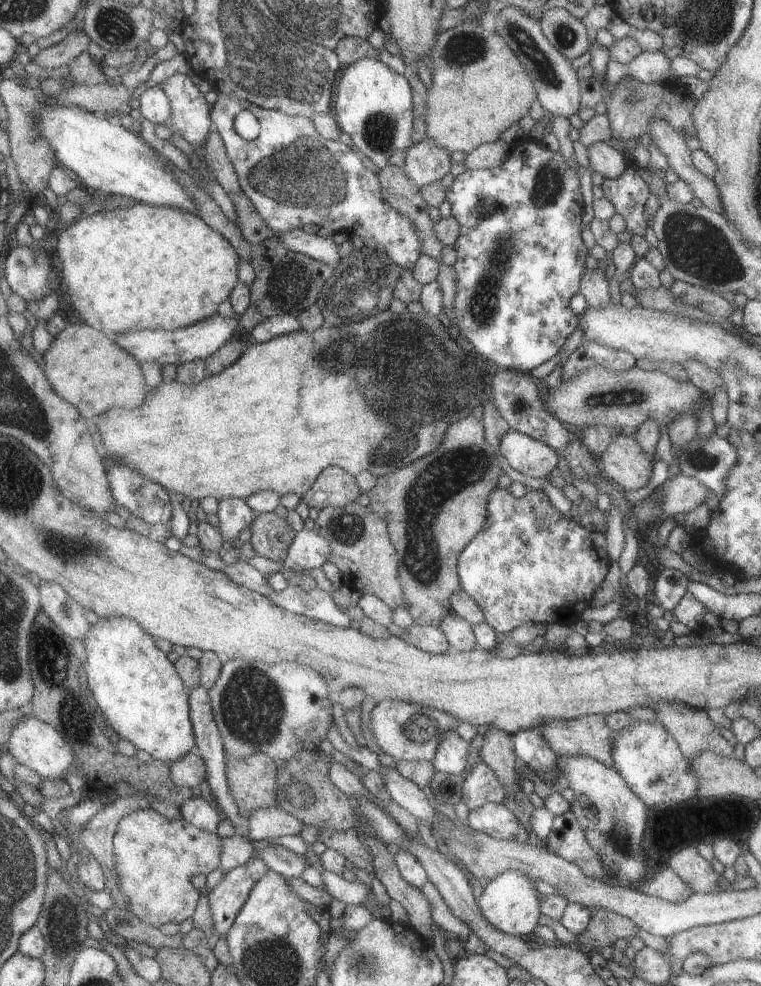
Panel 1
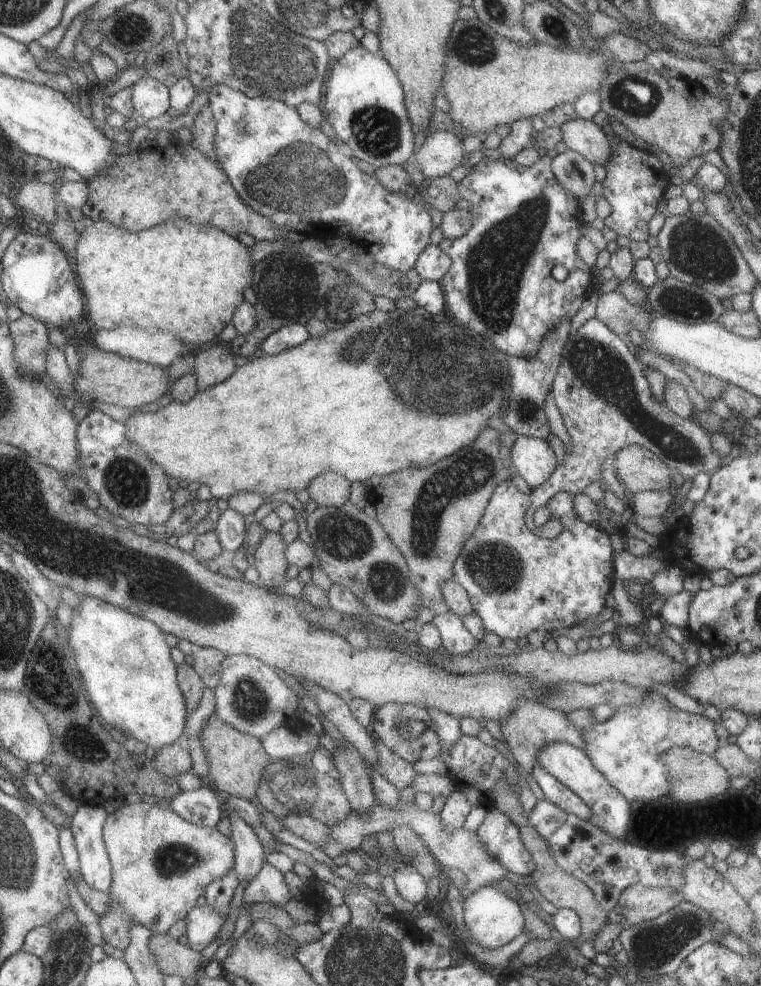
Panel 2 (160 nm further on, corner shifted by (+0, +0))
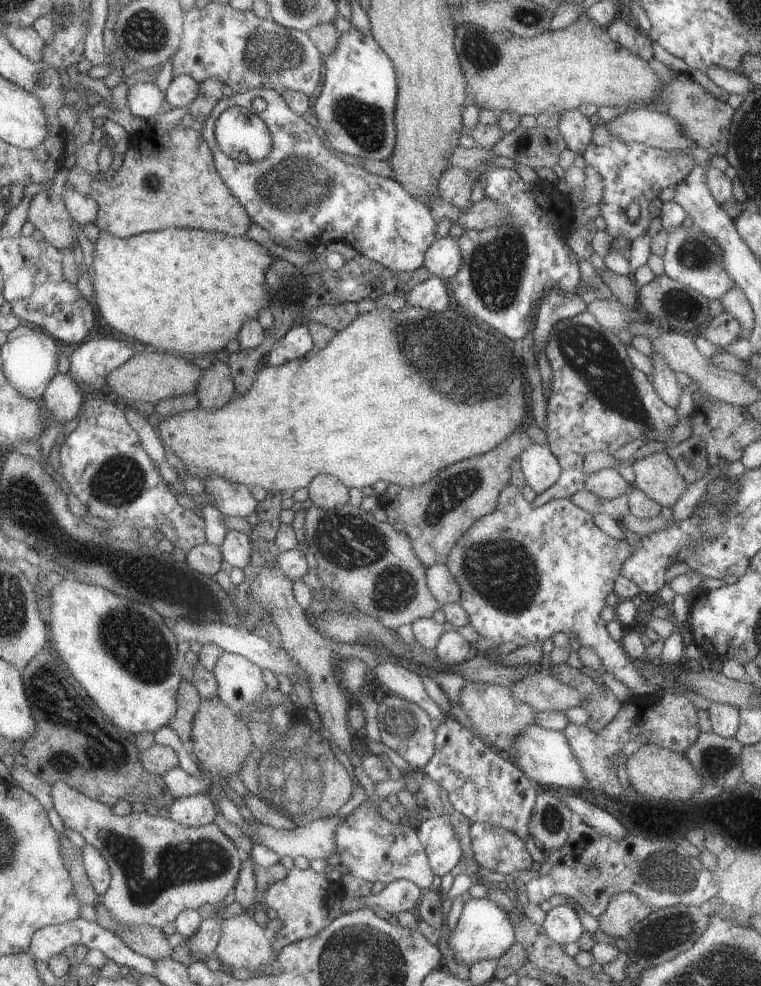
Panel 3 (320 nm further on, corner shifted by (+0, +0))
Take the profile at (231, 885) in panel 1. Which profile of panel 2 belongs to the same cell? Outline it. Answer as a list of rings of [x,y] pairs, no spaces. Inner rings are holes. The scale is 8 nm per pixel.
[[[207,904],[204,907],[193,907],[187,913],[185,921],[185,936],[189,940],[189,947],[195,952],[203,950],[211,941],[224,920],[220,914],[216,914]]]

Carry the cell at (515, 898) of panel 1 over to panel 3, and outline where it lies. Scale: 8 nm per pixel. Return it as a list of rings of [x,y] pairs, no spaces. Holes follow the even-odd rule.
[[[487,897],[480,899],[471,898],[463,903],[455,927],[449,928],[447,935],[448,945],[457,962],[470,967],[478,960],[498,959],[505,951],[516,942],[514,930],[505,911],[493,904]]]

